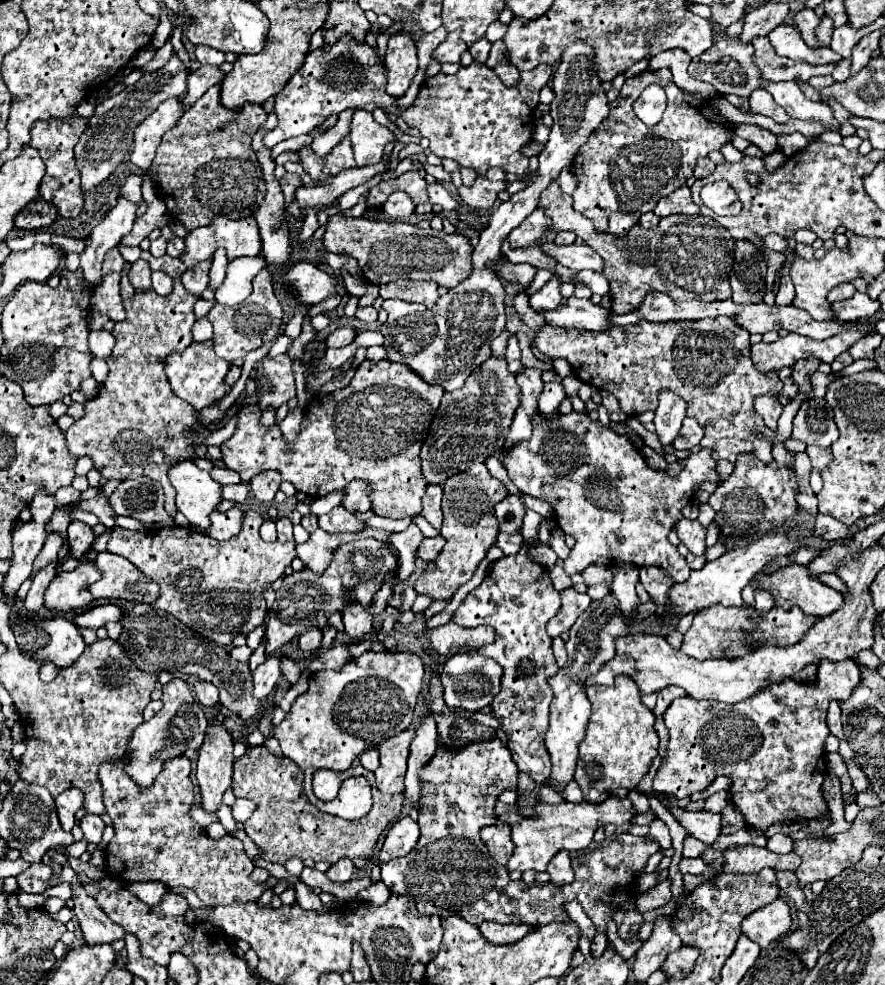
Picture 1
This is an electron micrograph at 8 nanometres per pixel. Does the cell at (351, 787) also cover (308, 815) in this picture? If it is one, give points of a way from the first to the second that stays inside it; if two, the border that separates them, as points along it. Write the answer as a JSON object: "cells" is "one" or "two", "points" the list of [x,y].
{"cells":"two","points":[[303,786],[305,797],[308,797],[308,800],[317,809],[326,814],[333,814],[346,820],[352,820]]}

